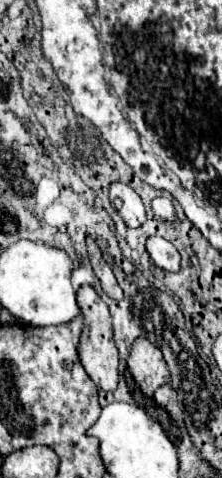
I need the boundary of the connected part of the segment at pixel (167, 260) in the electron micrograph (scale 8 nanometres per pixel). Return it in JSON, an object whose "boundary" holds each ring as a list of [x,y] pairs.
{"boundary":[[[149,238],[147,240],[147,250],[151,256],[151,262],[163,270],[169,272],[179,272],[181,270],[181,254],[177,252],[177,248],[165,240],[165,238]]]}

